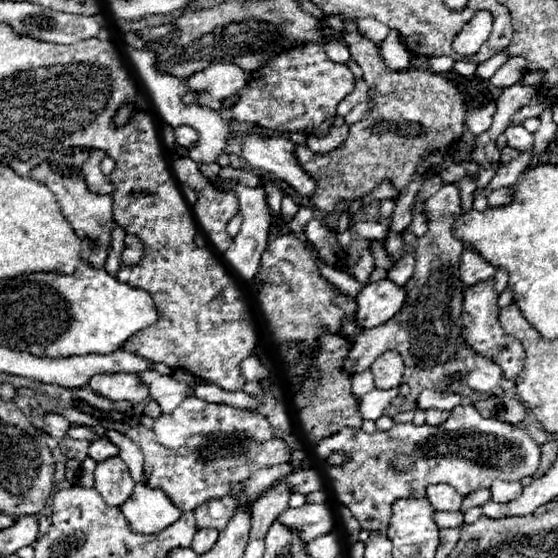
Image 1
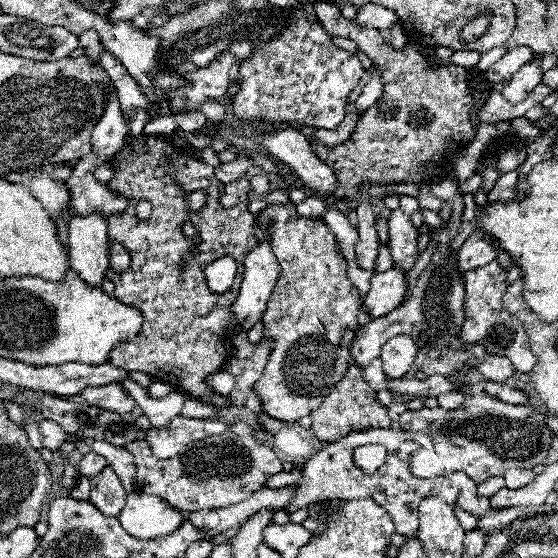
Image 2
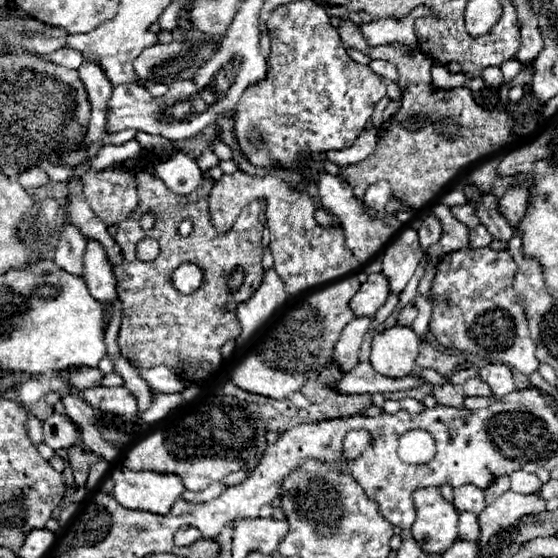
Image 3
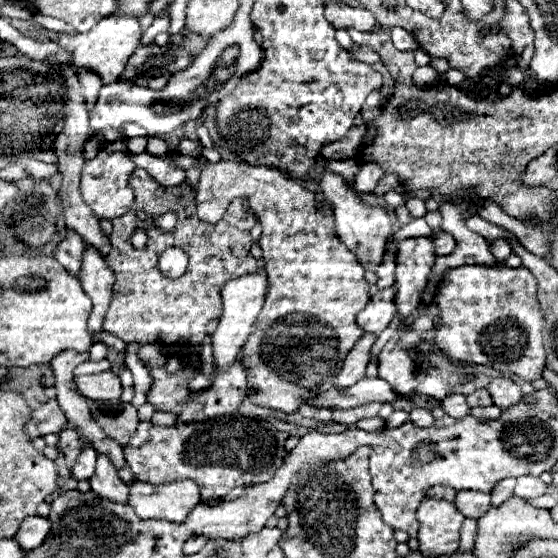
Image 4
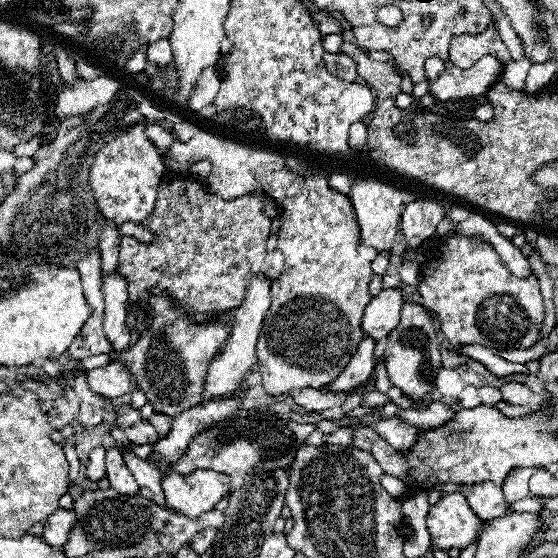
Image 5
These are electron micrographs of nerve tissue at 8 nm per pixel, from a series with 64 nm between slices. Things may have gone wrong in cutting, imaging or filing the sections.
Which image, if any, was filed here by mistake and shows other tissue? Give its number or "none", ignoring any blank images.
none

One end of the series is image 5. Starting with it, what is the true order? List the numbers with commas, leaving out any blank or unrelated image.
5, 4, 3, 2, 1

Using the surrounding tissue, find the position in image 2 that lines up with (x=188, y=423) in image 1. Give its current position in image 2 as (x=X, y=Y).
(x=176, y=437)

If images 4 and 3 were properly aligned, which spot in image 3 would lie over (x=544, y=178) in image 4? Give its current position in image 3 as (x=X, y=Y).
(x=530, y=163)

